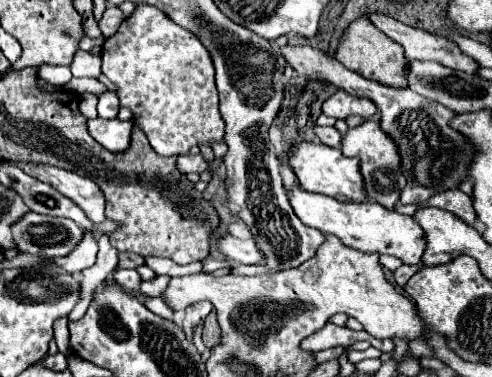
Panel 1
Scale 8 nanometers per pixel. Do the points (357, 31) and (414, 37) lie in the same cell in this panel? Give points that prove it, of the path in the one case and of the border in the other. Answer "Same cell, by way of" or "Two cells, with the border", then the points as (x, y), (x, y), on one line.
Two cells, with the border (367, 16), (370, 22), (376, 25), (376, 28), (379, 28), (394, 42), (400, 44), (409, 61)

